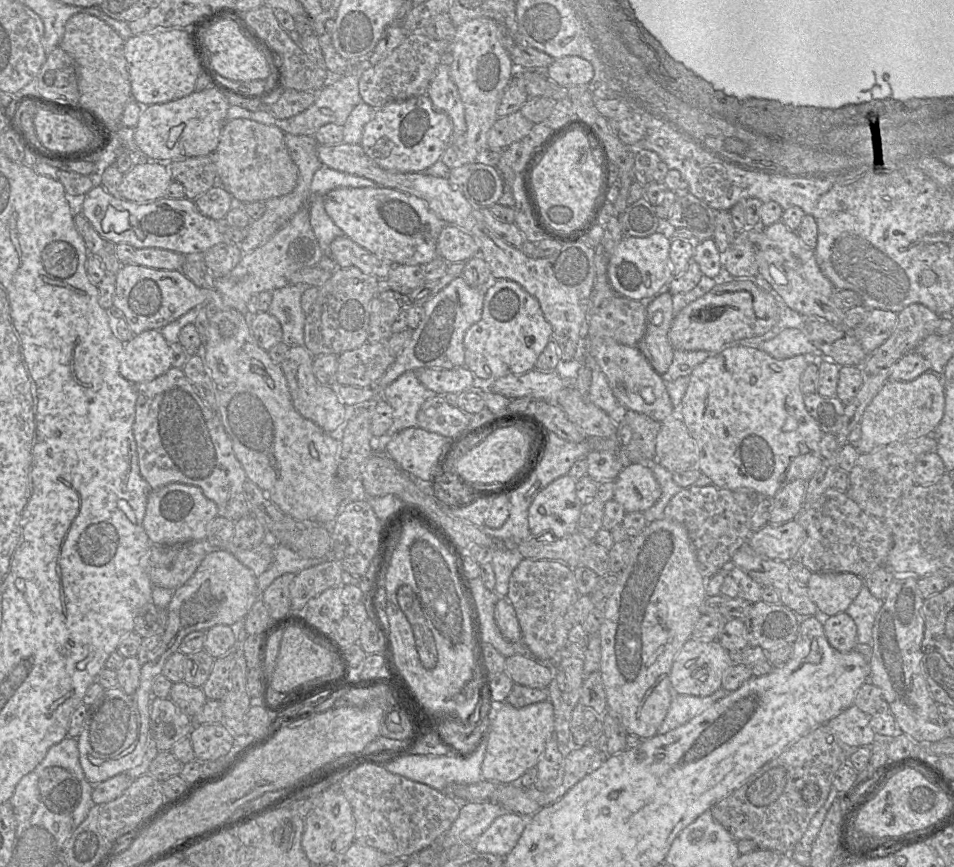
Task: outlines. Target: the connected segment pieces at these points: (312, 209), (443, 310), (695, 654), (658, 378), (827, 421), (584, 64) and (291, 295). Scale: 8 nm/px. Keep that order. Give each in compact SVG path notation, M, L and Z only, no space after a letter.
M312 197L308 203L309 221L318 245L325 256L329 256L330 244L343 232L333 223L324 209L322 197Z
M462 276L452 280L446 287L423 304L424 316L413 330L408 343L396 356L394 363L375 383L377 392L383 390L407 371L424 368L452 369L464 366L463 338L466 331L482 316L485 288L469 286Z
M689 638L675 657L670 674L674 694L705 697L722 686L725 671L732 665L729 651L718 640Z
M593 338L589 341L589 355L605 374L619 404L628 410L646 414L662 423L676 413L662 376L651 366L637 346L627 346L612 338Z
M815 392L804 396L804 403L823 433L836 435L839 432L845 405L837 396L824 397Z
M578 56L554 59L545 73L561 86L588 85L594 76L592 65Z
M297 283L272 291L268 312L281 324L282 340L289 346L304 346L306 314L301 308L301 296L308 287L305 283Z

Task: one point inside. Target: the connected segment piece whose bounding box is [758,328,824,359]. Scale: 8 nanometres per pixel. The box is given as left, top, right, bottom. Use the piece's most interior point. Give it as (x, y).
(789, 342)

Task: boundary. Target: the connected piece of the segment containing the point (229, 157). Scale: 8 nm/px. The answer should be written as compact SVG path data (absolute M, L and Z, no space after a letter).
M245 118L226 121L221 130L217 148L210 157L215 167L218 184L232 196L235 203L265 202L271 198L284 196L295 188L298 179L298 168L284 143L284 132L274 125L266 125Z

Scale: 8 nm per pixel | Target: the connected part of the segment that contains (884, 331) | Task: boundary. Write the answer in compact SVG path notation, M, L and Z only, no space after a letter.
M871 309L865 320L858 324L852 333L865 352L871 354L891 336L897 321L898 313Z

